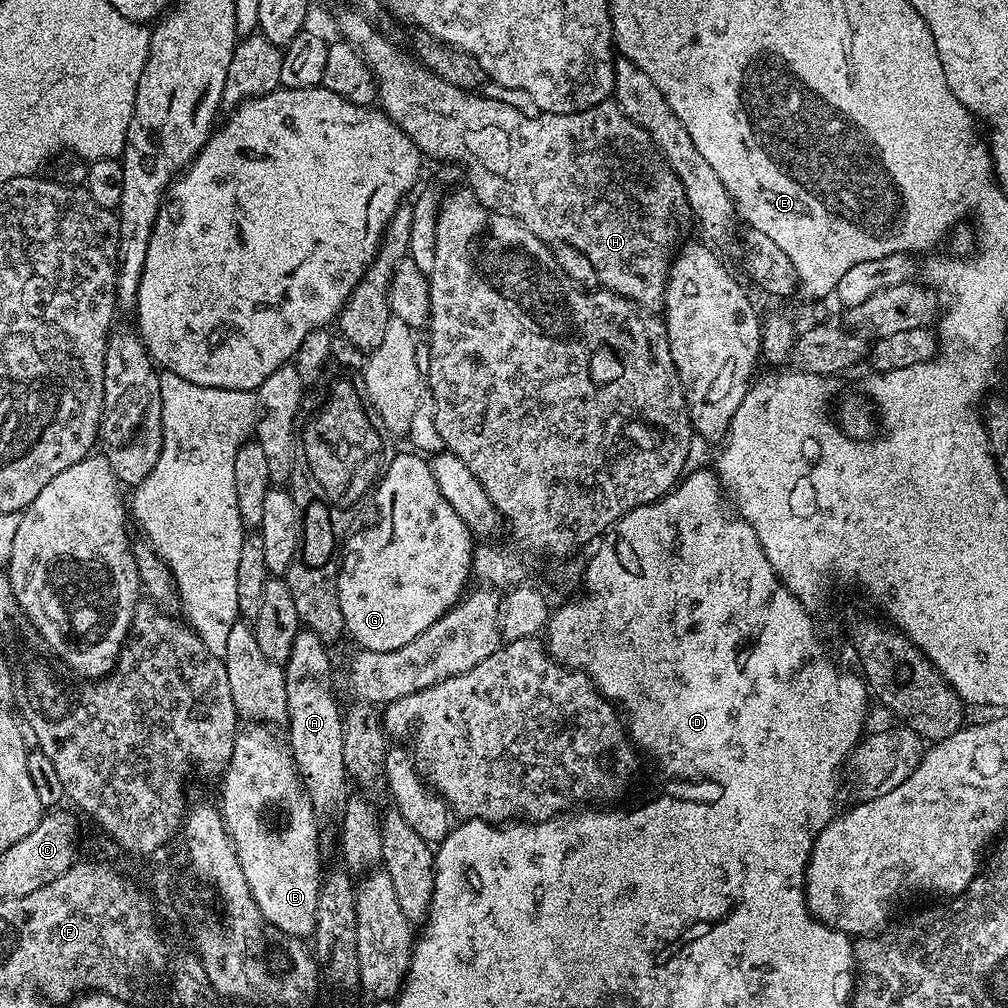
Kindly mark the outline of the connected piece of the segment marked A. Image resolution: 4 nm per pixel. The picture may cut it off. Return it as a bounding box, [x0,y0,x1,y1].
[283,630,350,821]

